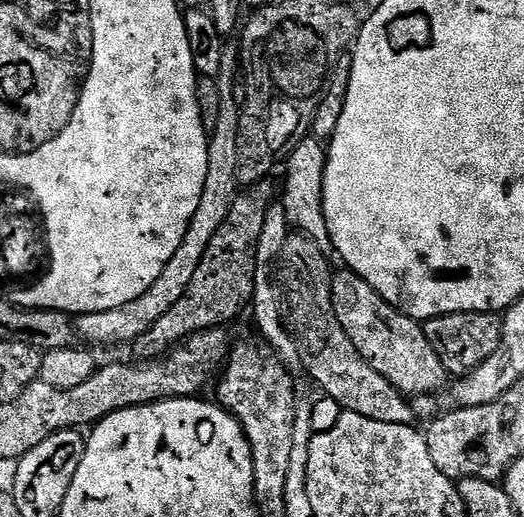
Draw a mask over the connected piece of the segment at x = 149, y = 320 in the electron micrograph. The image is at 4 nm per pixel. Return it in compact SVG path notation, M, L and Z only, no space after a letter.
M229 82L221 86L225 90L225 106L215 106L217 119L211 122L209 134L209 155L207 156L207 184L203 184L203 196L199 196L199 208L195 208L195 216L191 216L191 224L187 228L187 236L183 236L183 244L175 248L175 256L167 260L163 272L159 272L159 280L151 284L143 296L123 304L123 308L115 308L107 312L82 314L76 319L77 330L89 342L129 342L136 343L142 334L148 332L157 321L171 308L175 308L179 296L187 292L187 284L191 284L191 276L195 276L195 268L199 268L199 260L203 260L203 252L207 252L207 244L219 232L219 228L231 212L232 202L239 193L239 98L235 94L229 98Z

